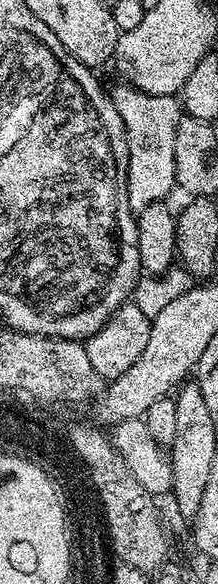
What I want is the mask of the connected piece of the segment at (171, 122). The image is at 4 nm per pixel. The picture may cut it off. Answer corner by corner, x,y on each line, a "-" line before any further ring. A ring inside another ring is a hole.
120,83
110,90
111,102
123,120
129,147
127,168
127,194
132,210
138,211
170,195
175,184
175,132
181,116
178,96
151,95
135,89
128,83

